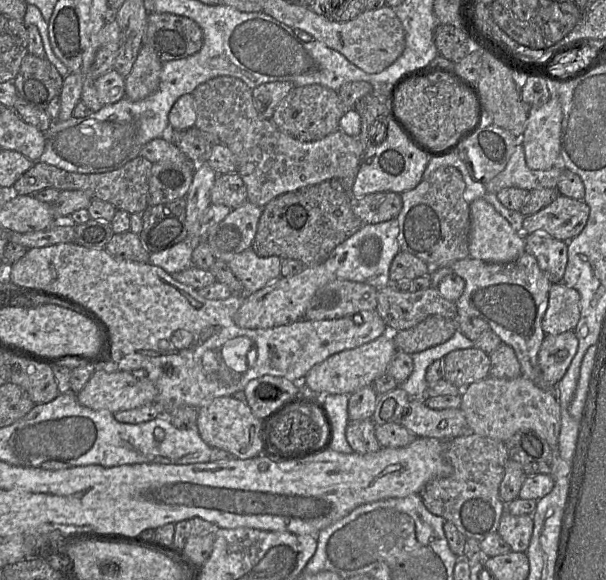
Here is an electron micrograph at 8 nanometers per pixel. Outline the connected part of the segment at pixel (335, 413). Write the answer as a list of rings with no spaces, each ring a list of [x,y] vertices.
[[[325,394],[321,397],[333,426],[333,439],[330,448],[339,453],[352,454],[354,450],[346,439],[350,394]]]

